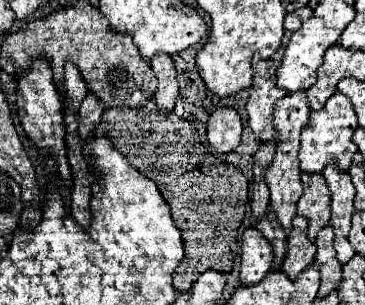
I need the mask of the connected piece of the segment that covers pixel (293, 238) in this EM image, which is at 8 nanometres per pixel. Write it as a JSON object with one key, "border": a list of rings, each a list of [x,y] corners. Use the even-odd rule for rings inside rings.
{"border":[[[303,216],[293,218],[293,228],[287,238],[287,254],[281,264],[281,270],[295,280],[315,260],[317,246],[307,238],[307,220]]]}

